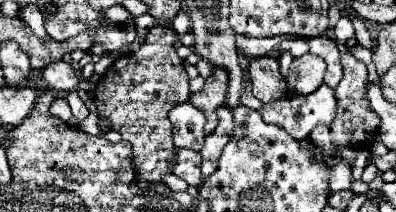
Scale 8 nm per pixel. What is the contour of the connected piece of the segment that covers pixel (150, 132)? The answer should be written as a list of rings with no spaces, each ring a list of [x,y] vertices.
[[[160,25],[148,31],[146,43],[138,51],[118,57],[96,83],[94,105],[98,117],[106,119],[122,139],[132,143],[132,163],[140,179],[162,181],[162,177],[170,173],[168,159],[174,155],[174,141],[166,115],[170,107],[184,103],[188,95],[188,75],[174,49],[174,31]]]

